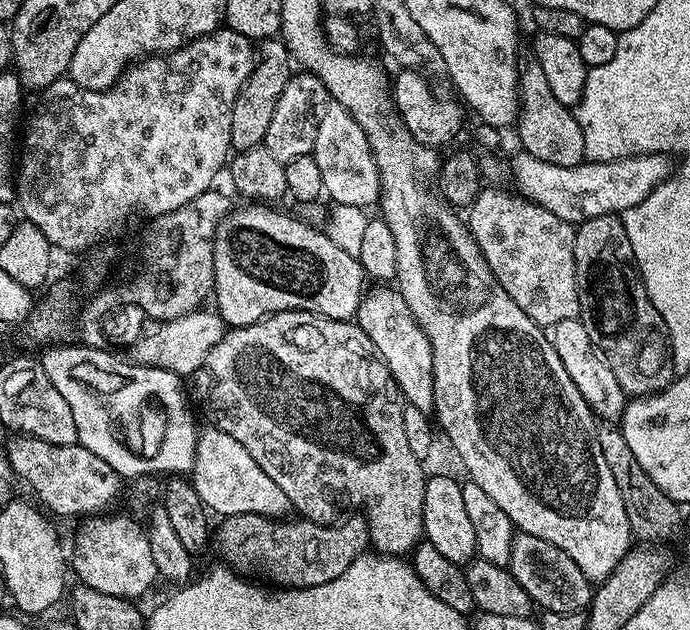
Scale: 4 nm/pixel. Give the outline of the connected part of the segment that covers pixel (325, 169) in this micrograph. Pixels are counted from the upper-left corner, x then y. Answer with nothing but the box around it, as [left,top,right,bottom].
[313,101,380,209]

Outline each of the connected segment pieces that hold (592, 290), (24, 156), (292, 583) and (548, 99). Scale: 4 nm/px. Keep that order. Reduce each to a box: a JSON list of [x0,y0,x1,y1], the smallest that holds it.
[[574,214,674,397],[14,26,254,253],[214,514,369,589],[515,58,585,166]]

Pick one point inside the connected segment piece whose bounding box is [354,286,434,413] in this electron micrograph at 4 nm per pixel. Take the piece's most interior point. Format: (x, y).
(383, 315)

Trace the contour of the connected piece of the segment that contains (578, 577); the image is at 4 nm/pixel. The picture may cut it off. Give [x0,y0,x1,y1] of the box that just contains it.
[506,531,593,612]

